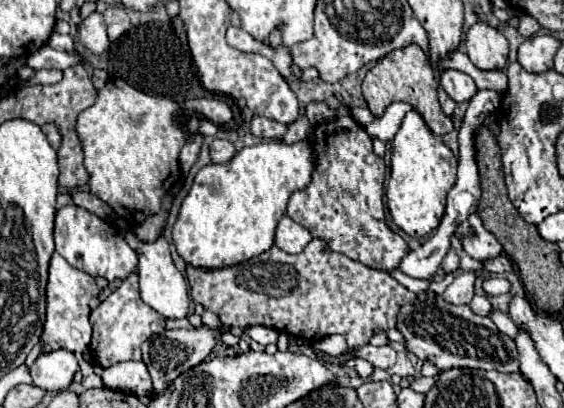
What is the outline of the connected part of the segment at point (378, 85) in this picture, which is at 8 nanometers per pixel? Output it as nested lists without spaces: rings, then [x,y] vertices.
[[[409,44],[407,48],[399,48],[383,56],[365,76],[363,80],[363,96],[367,100],[369,110],[373,116],[383,116],[385,108],[391,102],[409,102],[425,120],[425,124],[431,128],[431,132],[437,138],[443,138],[443,134],[453,130],[453,122],[449,116],[441,112],[439,100],[437,100],[437,88],[439,80],[435,78],[435,70],[429,64],[429,58],[423,54],[423,50],[417,44]]]

